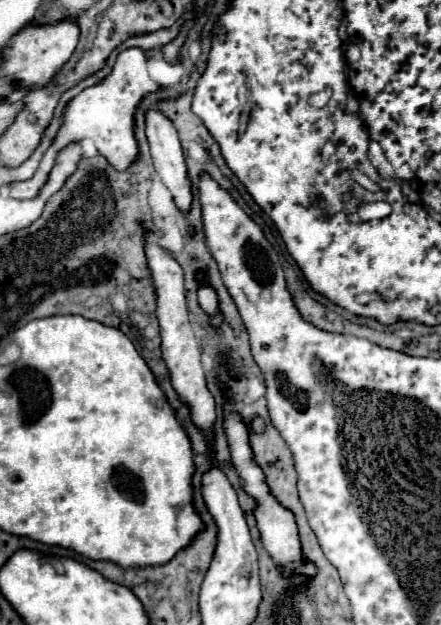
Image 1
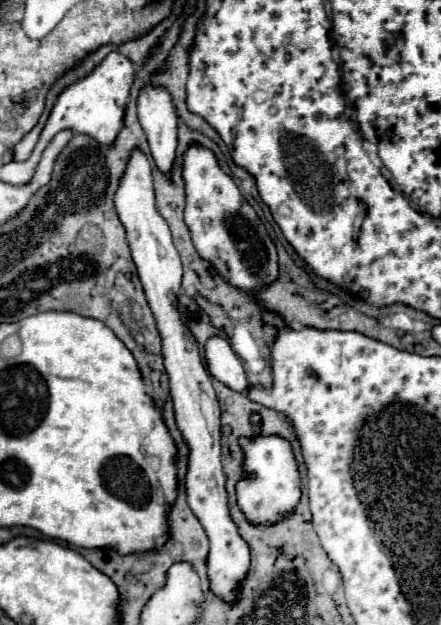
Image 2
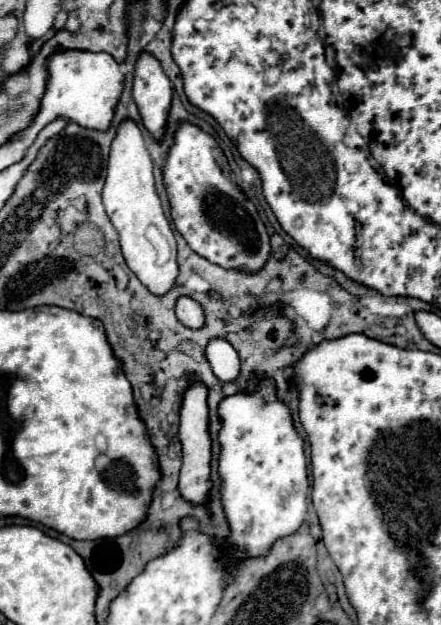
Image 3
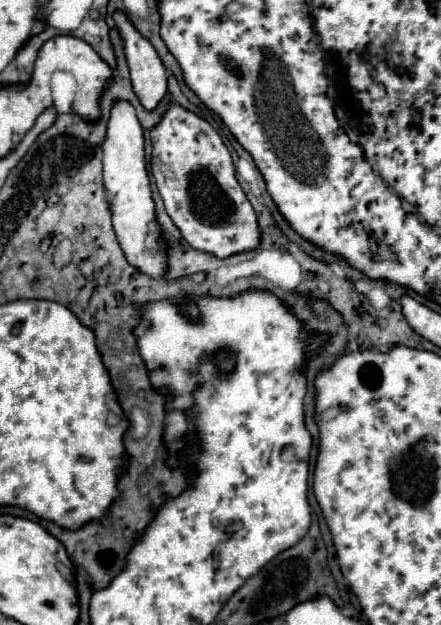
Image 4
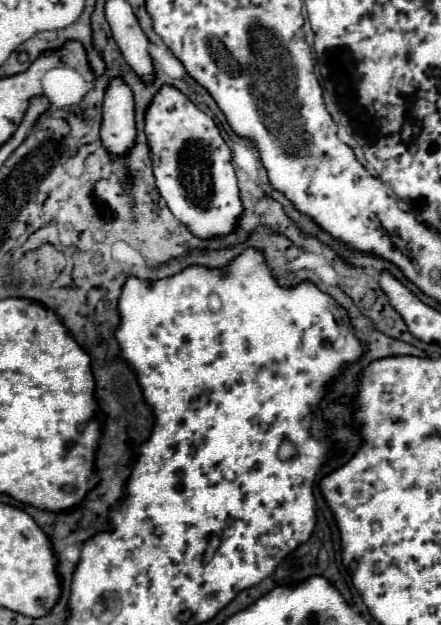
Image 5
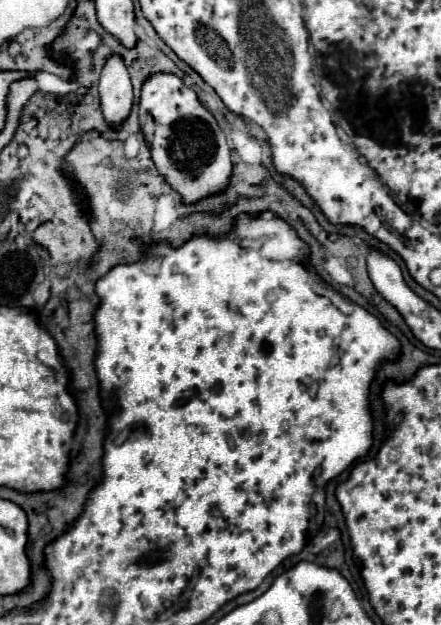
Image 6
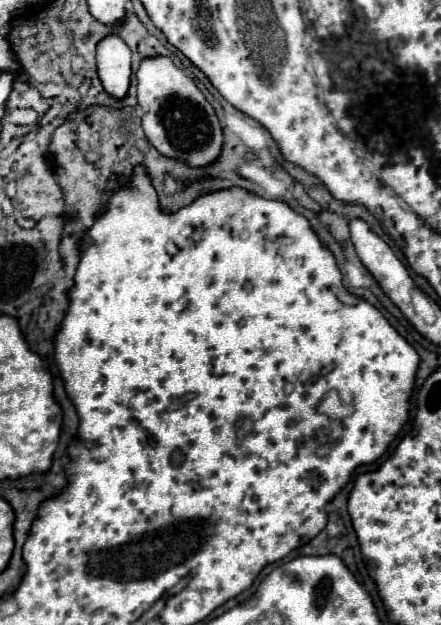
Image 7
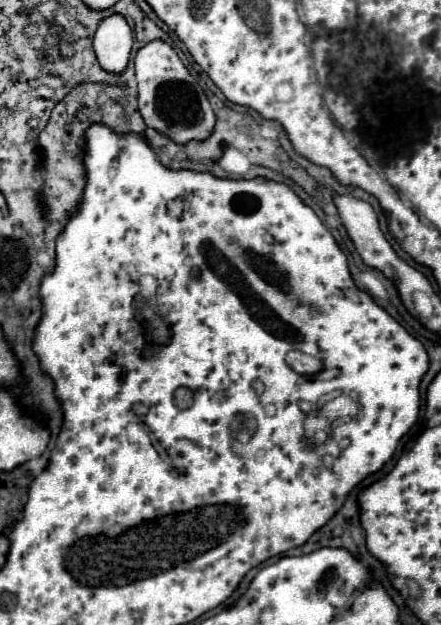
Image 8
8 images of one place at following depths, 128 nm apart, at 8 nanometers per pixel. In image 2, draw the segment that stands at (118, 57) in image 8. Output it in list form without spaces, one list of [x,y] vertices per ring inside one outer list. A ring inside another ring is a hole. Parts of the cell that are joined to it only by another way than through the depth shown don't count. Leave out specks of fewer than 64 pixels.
[[[138,148],[132,150],[126,162],[126,170],[120,176],[118,190],[114,192],[114,208],[122,226],[126,228],[126,240],[130,246],[134,266],[138,270],[138,278],[144,286],[148,304],[156,316],[158,330],[162,334],[164,366],[170,376],[170,394],[174,402],[176,424],[190,450],[186,484],[184,484],[186,502],[194,512],[194,516],[204,526],[210,540],[210,554],[208,554],[210,584],[216,596],[220,596],[226,602],[236,602],[236,588],[246,578],[246,572],[250,568],[250,548],[238,534],[238,528],[228,512],[226,478],[220,462],[220,406],[210,382],[210,374],[200,360],[198,344],[194,336],[188,332],[188,328],[184,326],[182,316],[176,308],[180,280],[182,280],[182,262],[172,242],[168,222],[162,218],[162,214],[156,208],[150,162]]]

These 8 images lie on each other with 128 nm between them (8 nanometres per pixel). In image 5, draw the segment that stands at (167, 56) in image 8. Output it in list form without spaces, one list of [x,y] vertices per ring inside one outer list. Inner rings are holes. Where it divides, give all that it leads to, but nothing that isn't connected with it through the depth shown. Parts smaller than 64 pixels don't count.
[[[164,84],[156,92],[144,120],[156,186],[172,214],[200,238],[230,234],[242,214],[242,202],[230,148],[214,120],[170,84]]]

